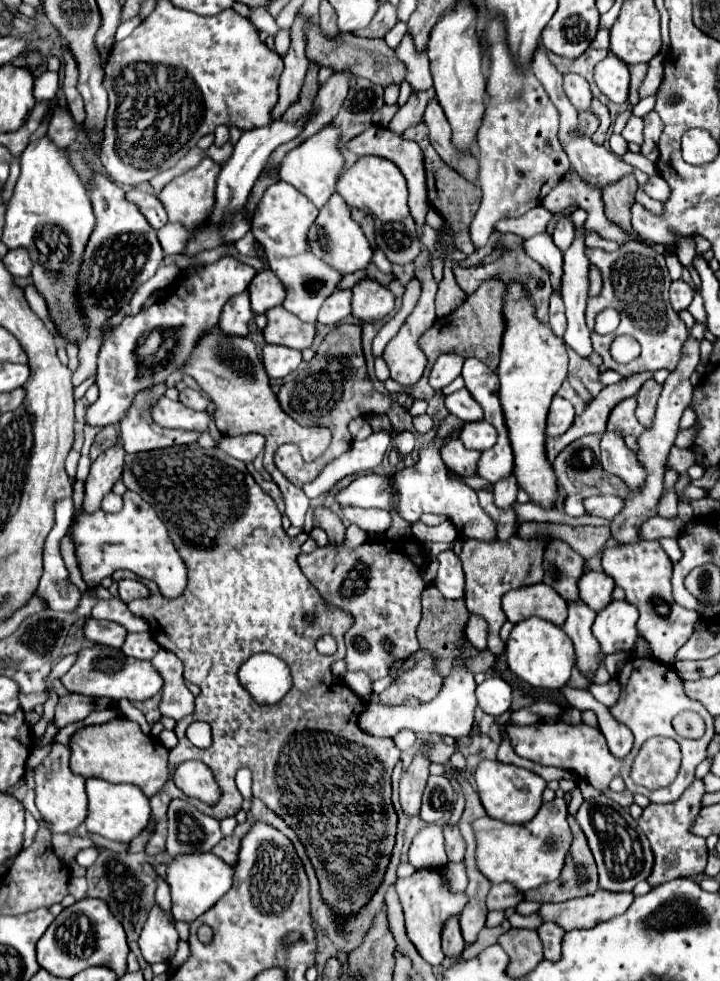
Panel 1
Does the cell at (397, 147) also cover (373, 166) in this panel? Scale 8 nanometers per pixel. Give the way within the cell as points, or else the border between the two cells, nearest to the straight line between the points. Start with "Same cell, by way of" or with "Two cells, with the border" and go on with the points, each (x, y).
Two cells, with the border (358, 157), (373, 155), (384, 157), (384, 159), (389, 159), (392, 163), (395, 163), (407, 181), (409, 208)

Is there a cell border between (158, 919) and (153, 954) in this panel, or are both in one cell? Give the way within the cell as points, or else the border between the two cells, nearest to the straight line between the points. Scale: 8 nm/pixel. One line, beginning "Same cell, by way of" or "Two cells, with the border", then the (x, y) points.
Same cell, by way of (151, 937)

